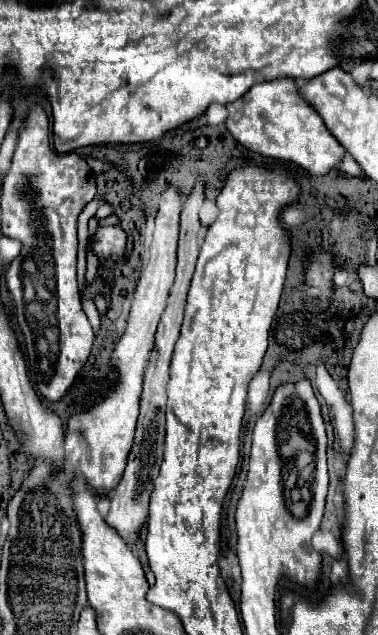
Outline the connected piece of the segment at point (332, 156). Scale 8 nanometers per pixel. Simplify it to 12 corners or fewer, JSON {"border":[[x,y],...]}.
{"border":[[291,77],[227,105],[247,149],[327,175],[345,149]]}

